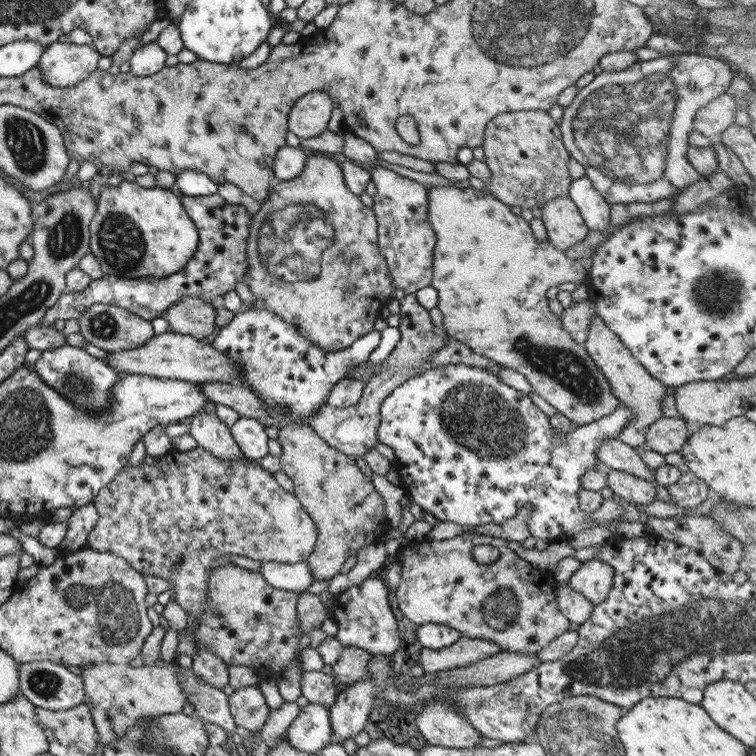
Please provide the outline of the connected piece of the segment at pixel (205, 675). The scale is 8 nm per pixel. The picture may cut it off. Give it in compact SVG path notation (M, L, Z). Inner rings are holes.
M199 646L191 668L200 682L208 682L221 689L229 683L228 665L206 648Z

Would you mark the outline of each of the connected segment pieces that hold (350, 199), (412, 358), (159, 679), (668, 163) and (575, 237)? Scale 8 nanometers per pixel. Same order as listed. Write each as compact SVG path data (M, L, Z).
M325 154L321 156L310 155L302 173L293 180L276 184L270 190L270 195L268 195L266 202L244 202L244 206L248 206L248 214L252 216L252 223L248 227L248 246L246 250L246 262L249 269L245 271L244 282L246 282L256 299L254 307L244 305L244 309L273 310L274 313L289 322L290 325L297 326L297 329L314 344L330 353L346 349L355 340L362 338L362 335L374 330L374 322L383 316L384 307L394 297L395 287L392 284L392 277L390 276L385 256L382 256L377 243L378 232L375 212L370 207L362 204L359 196L352 194L348 190L340 164L330 160Z
M406 295L400 304L400 342L394 347L390 356L382 362L379 371L376 371L365 384L360 400L347 408L336 408L328 403L324 404L317 410L315 416L302 422L310 426L320 439L324 439L332 448L354 458L363 457L378 444L377 430L381 423L380 404L384 402L386 396L409 378L423 372L431 360L430 352L444 346L448 335L442 328L432 323L428 311L418 304L415 295Z
M96 664L94 666L82 666L81 668L85 704L90 708L102 746L107 746L107 744L115 742L117 738L125 736L127 730L142 717L182 713L187 704L186 693L182 690L180 681L178 681L177 666L161 667L156 665L148 667L143 665L140 668L132 668L128 664L120 666Z
M684 52L681 55L655 57L648 61L638 60L638 62L628 66L627 69L616 72L601 71L596 75L593 70L586 72L584 76L581 76L576 81L575 85L580 90L575 94L571 103L564 107L563 117L559 122L559 127L563 134L565 150L568 152L569 156L572 156L572 159L576 159L576 161L582 164L586 172L586 178L592 182L593 188L596 188L596 192L604 198L604 202L610 203L611 206L632 203L652 204L663 199L676 199L678 194L691 184L698 182L702 177L702 175L696 173L694 167L690 165L687 154L690 147L688 137L694 129L696 113L711 100L714 100L721 94L725 94L728 86L730 86L732 78L730 65L722 58L714 59L714 57L687 52Z
M558 197L544 202L542 221L548 231L548 239L563 253L588 235L588 227L579 208L569 197Z

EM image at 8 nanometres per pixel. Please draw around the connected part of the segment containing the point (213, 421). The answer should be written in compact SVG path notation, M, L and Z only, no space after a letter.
M200 411L194 414L188 422L190 427L190 436L196 440L198 447L205 448L210 454L217 456L219 459L246 459L240 447L236 444L234 437L230 433L230 428L226 427L225 424L216 416L214 412Z

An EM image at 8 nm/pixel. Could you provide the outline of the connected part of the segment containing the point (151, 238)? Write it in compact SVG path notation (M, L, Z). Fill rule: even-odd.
M123 181L116 188L101 188L96 215L90 224L90 237L91 253L100 263L103 274L121 279L170 276L186 266L199 243L198 230L184 210L178 195L174 195L170 189L142 188L135 181Z

